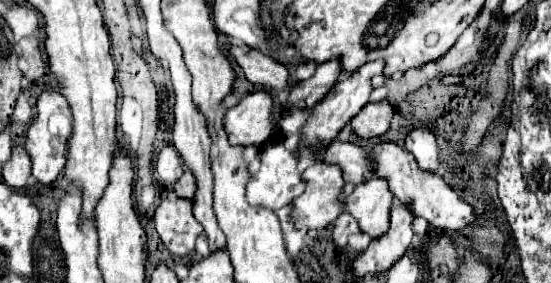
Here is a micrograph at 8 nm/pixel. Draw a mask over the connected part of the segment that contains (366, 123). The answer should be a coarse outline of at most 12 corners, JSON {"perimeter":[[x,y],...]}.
{"perimeter":[[368,102],[352,118],[354,134],[376,138],[388,132],[396,108]]}

